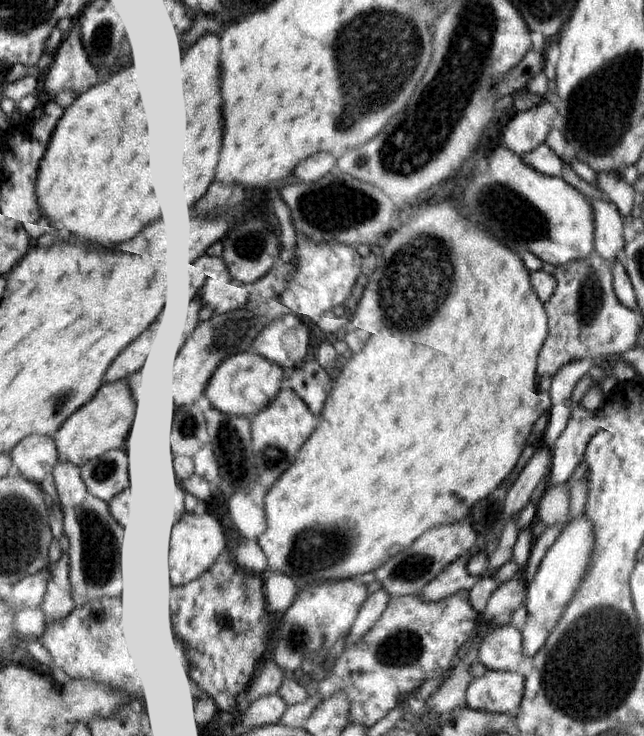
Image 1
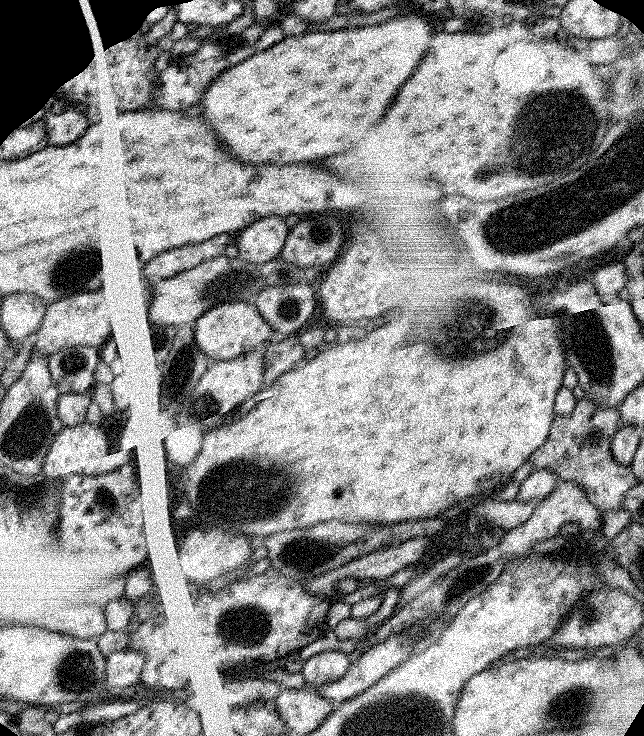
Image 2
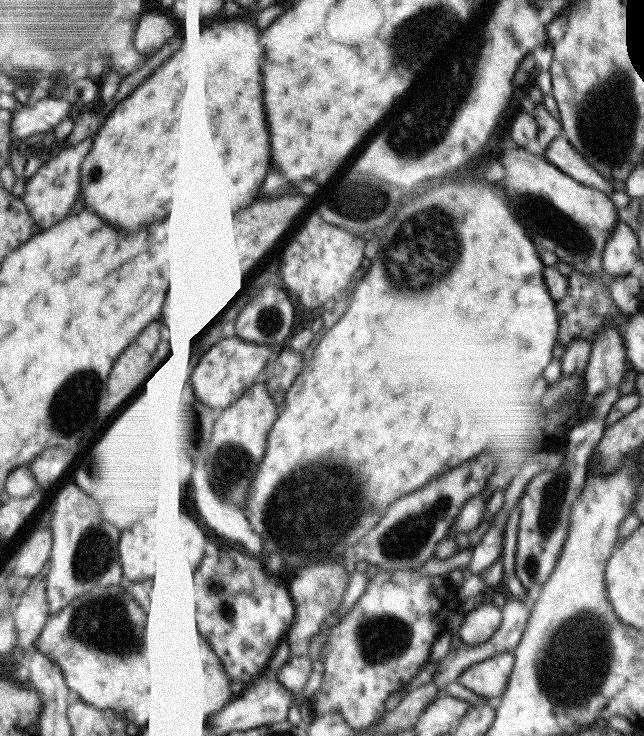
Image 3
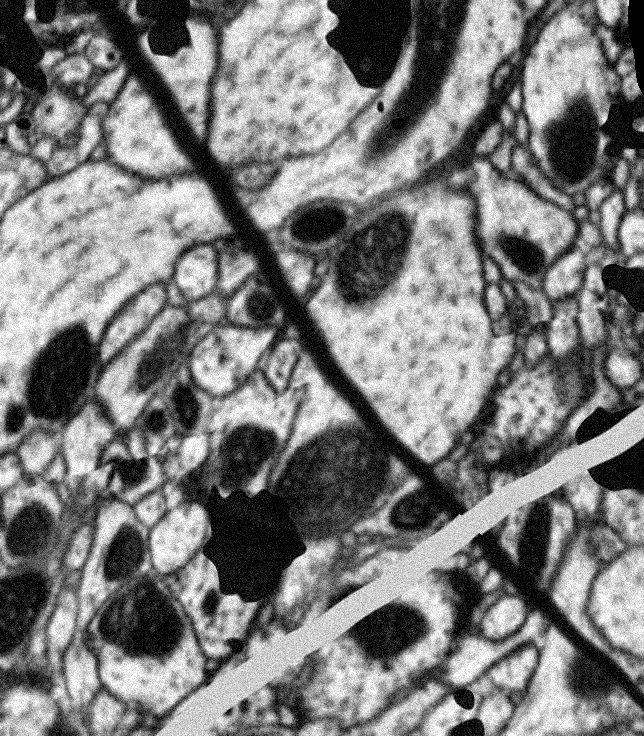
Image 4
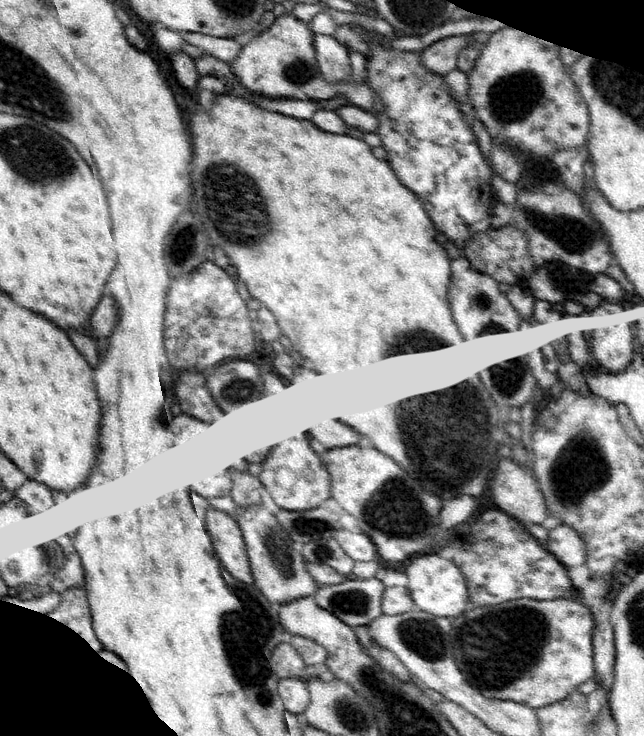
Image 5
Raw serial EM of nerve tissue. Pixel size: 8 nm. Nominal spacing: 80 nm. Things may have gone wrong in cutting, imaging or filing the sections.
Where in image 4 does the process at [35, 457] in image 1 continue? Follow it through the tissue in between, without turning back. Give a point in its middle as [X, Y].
[38, 453]

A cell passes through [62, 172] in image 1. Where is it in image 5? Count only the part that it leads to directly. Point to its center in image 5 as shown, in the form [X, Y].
[34, 394]

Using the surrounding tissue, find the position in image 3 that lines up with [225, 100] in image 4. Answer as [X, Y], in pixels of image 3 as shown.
[285, 95]

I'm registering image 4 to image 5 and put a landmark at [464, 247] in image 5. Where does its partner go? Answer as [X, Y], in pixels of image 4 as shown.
[459, 464]

